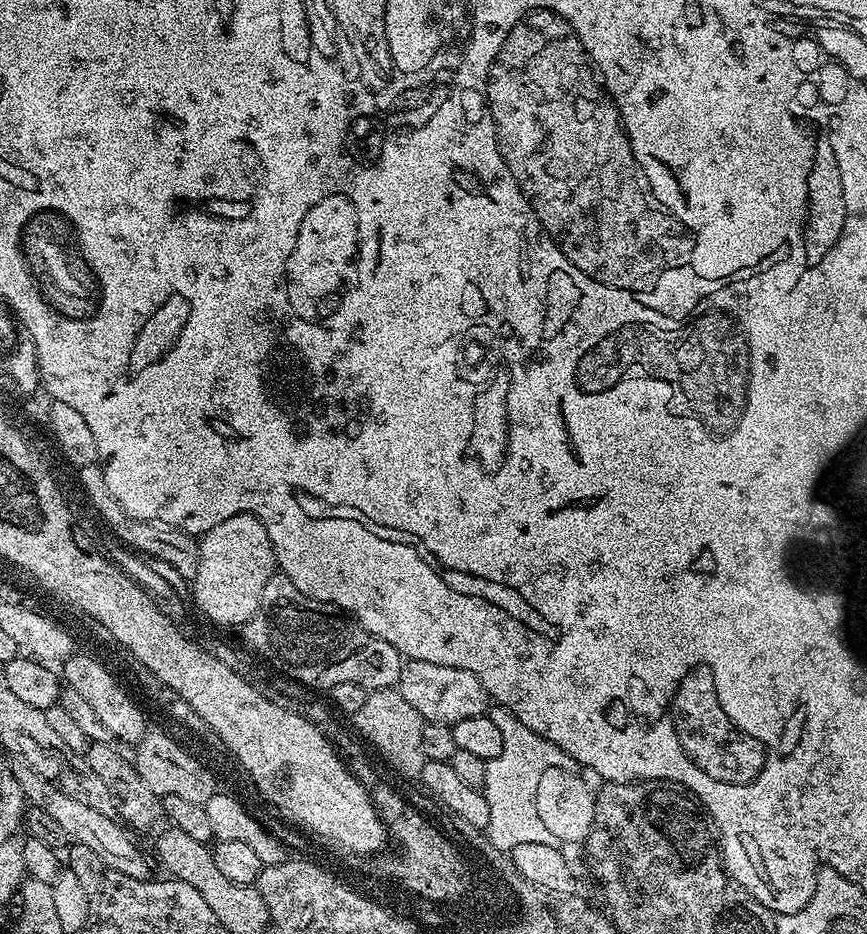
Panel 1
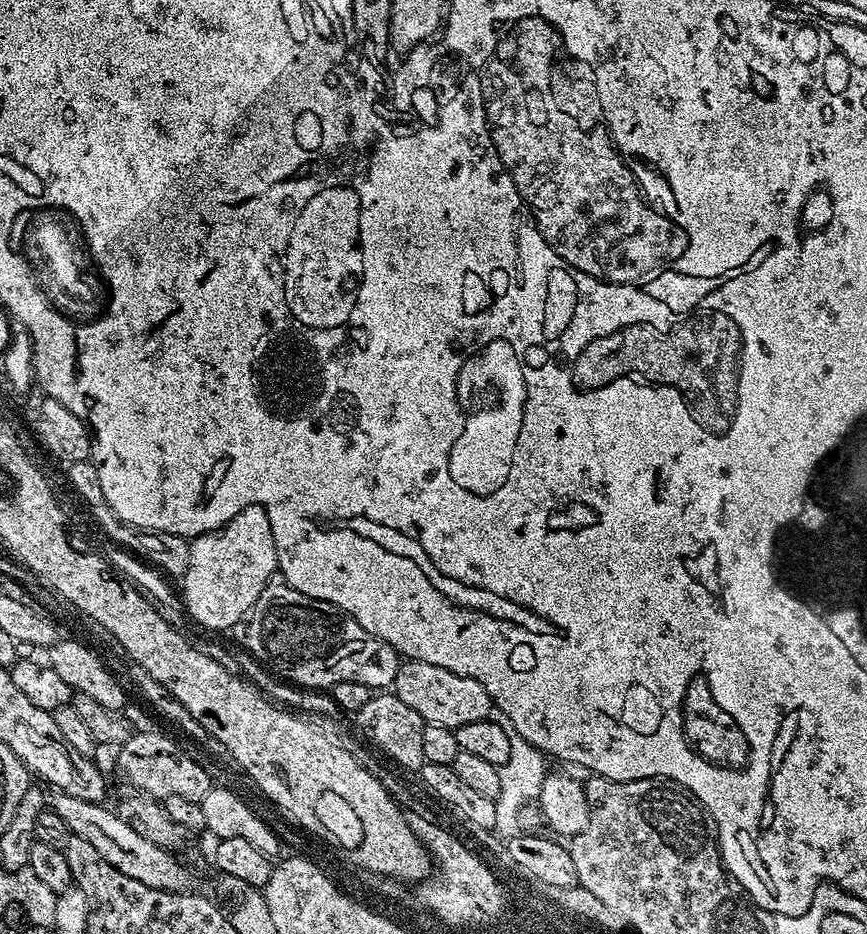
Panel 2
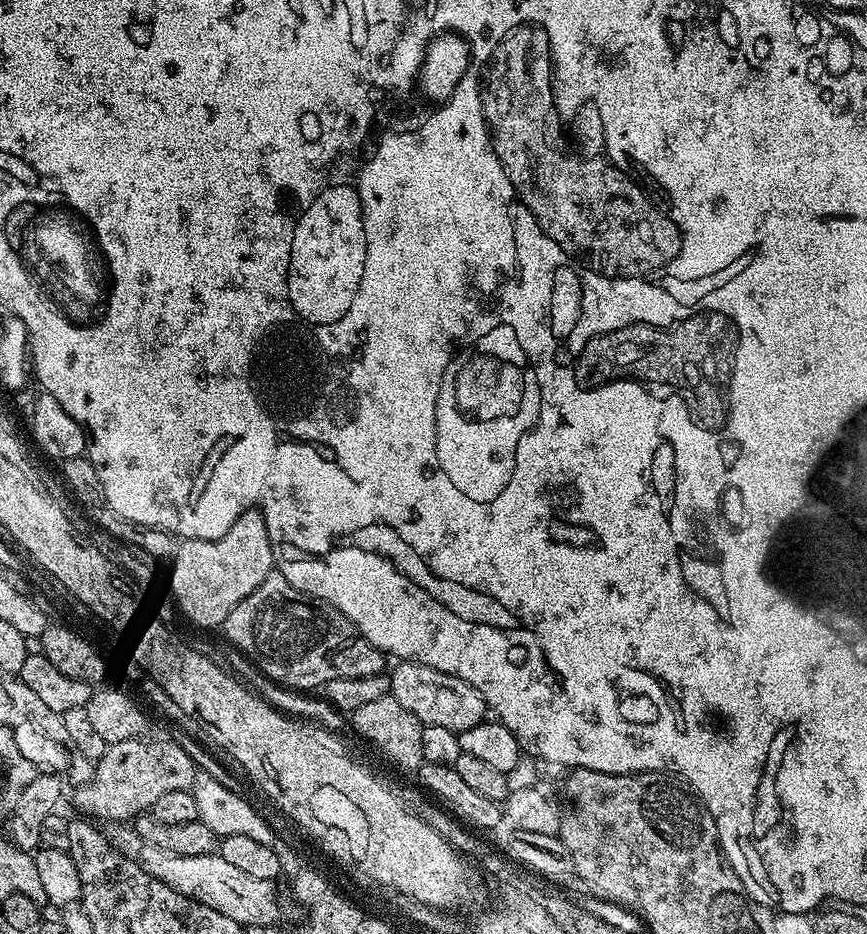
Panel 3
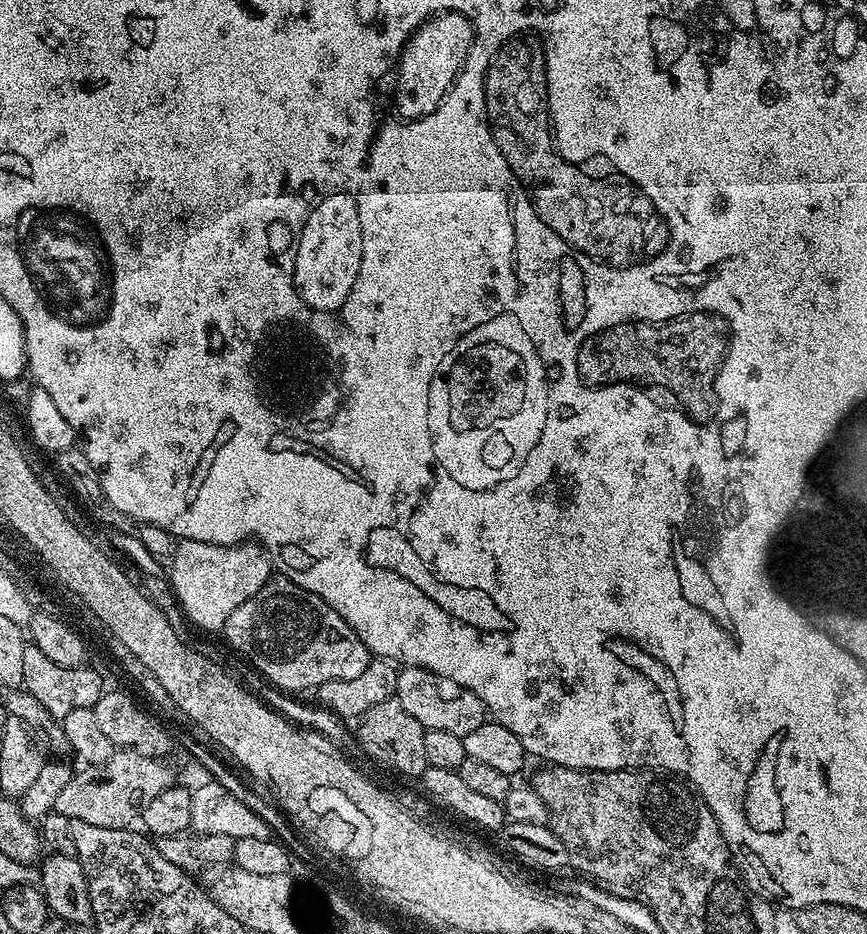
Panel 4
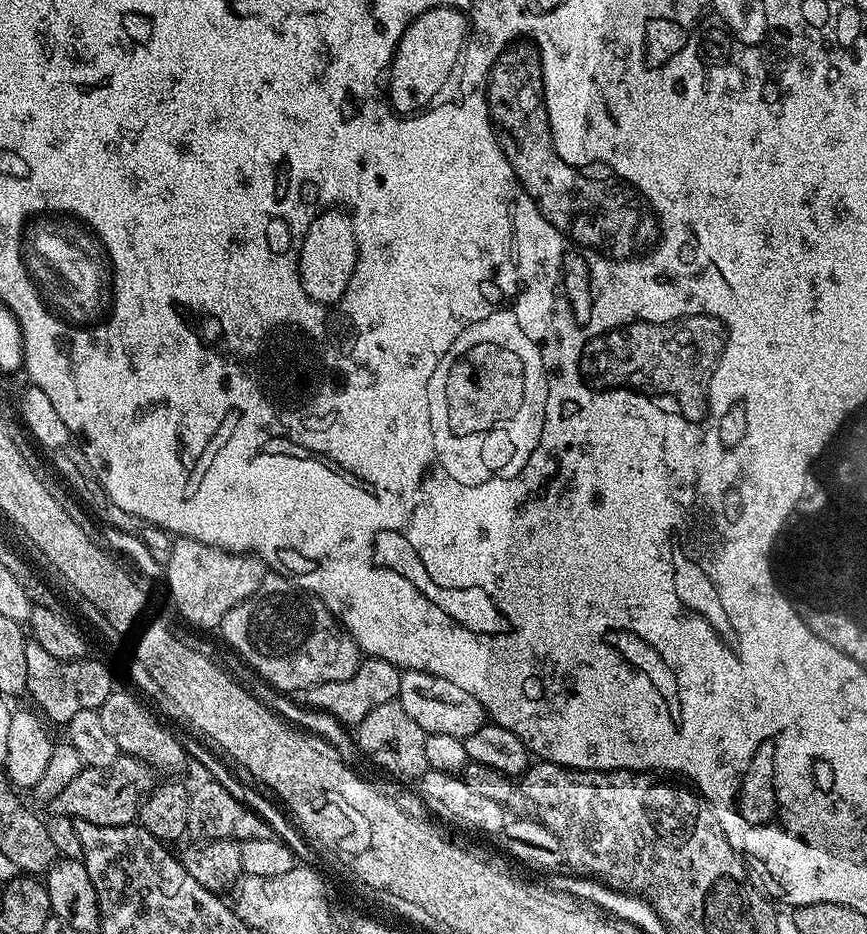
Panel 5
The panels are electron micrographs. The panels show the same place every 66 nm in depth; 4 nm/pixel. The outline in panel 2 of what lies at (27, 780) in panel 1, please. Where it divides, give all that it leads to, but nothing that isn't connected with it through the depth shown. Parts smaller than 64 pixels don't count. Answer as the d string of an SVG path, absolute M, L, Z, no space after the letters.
M63 790L57 791L55 795L56 797L53 800L51 797L50 800L51 811L56 812L62 822L66 822L69 833L86 838L86 842L90 842L90 846L94 846L94 850L98 850L98 854L102 854L106 862L122 870L126 878L134 878L142 882L142 886L167 892L187 892L193 887L192 872L186 865L179 864L169 849L154 846L154 842L140 837L130 826L126 826L126 822L122 822L122 818L117 816L111 807L103 808L103 803L74 798Z

